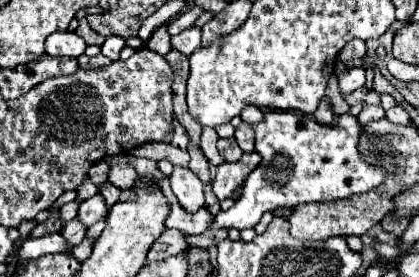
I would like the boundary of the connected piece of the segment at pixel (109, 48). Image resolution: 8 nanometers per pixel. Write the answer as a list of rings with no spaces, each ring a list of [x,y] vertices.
[[[109,36],[109,38],[105,40],[105,44],[101,46],[101,52],[103,52],[107,58],[117,60],[117,58],[119,58],[119,52],[123,50],[123,46],[125,46],[125,38],[121,38],[121,36]]]

